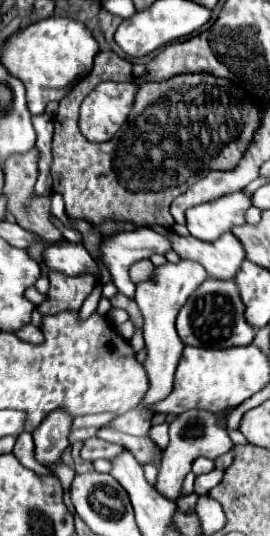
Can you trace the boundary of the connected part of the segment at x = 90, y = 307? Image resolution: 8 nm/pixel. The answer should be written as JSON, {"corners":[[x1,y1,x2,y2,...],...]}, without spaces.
{"corners":[[96,286,96,290,86,298,86,302,84,302,84,306,80,308,80,320,86,320,86,318,90,318,94,312,96,312,96,308,98,308,98,300,100,300,100,292,98,292,98,286]]}

